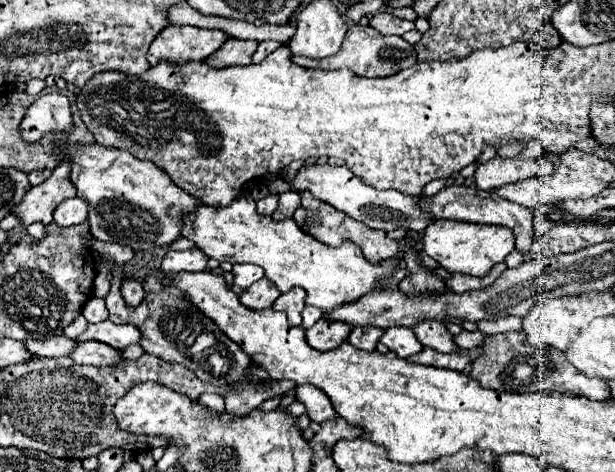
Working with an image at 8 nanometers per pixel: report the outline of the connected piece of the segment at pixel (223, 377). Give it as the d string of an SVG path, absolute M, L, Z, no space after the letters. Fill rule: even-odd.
M114 264L110 270L112 274L110 292L104 298L106 308L110 312L110 322L136 326L142 334L140 346L146 354L158 356L166 362L176 362L186 366L194 370L202 382L208 382L214 386L228 384L230 390L226 392L226 412L232 412L232 416L246 416L248 412L258 408L264 400L286 394L288 390L294 388L292 380L276 380L272 384L248 382L246 374L252 360L244 354L244 350L236 342L228 340L228 336L224 336L224 332L220 332L220 328L216 328L216 324L208 320L208 316L200 316L200 312L196 312L196 308L192 308L192 304L188 304L188 300L184 300L184 296L180 296L176 288L164 288L158 294L152 292L152 296L146 294L144 304L136 308L128 308L124 304L124 298L120 296L122 272L124 272L124 264Z

